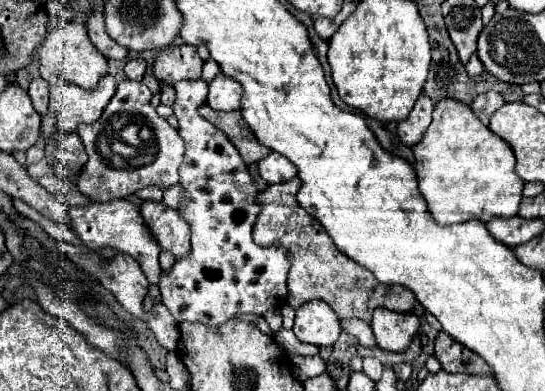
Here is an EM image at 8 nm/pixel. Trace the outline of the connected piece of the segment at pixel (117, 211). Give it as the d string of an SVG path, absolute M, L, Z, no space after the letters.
M110 200L106 204L90 202L90 204L84 204L84 206L72 206L70 216L72 216L72 226L74 226L78 238L88 248L92 248L92 250L114 248L118 252L130 254L132 258L136 258L140 262L148 282L152 286L158 284L158 280L162 276L162 268L160 268L160 262L158 262L160 248L158 248L158 244L154 244L150 232L146 232L142 216L140 216L138 208L132 202L128 202L128 200Z

